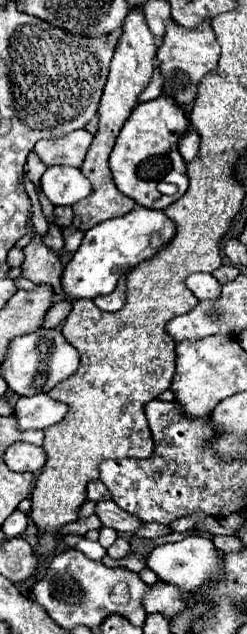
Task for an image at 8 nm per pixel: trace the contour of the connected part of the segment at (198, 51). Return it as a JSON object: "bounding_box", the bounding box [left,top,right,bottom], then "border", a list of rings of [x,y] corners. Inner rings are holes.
{"bounding_box":[140,20,220,105],"border":[[[173,20],[166,26],[166,33],[163,37],[163,43],[158,47],[158,59],[162,61],[160,69],[154,70],[150,85],[144,89],[144,93],[140,95],[140,101],[150,101],[162,95],[162,85],[164,85],[164,95],[170,95],[178,101],[178,105],[188,105],[194,101],[196,97],[196,89],[200,79],[214,71],[218,65],[218,57],[220,57],[220,45],[216,41],[216,35],[210,27],[210,23],[204,23],[200,29],[185,29]],[[166,81],[166,83],[164,83]]]}

